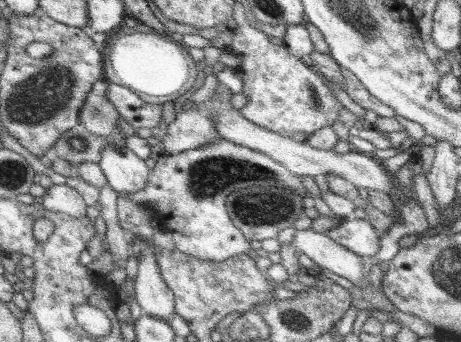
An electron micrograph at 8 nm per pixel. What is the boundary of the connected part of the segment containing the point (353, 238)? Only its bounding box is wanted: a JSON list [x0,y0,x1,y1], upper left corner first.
[326,218,380,260]

